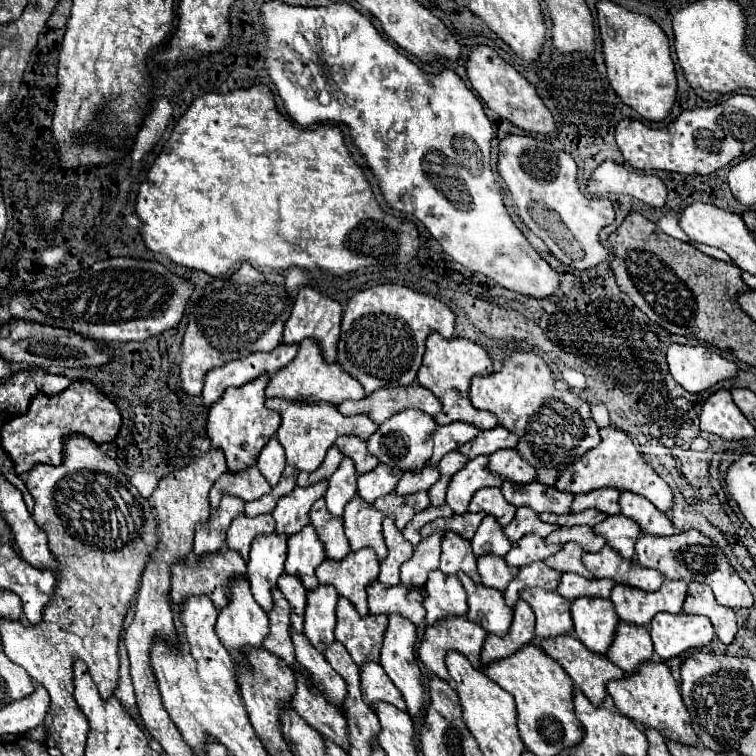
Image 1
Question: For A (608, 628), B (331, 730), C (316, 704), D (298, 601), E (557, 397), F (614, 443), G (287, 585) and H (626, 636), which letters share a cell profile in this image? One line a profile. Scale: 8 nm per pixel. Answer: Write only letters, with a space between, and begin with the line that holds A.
A
B C
D G
E
F
H

